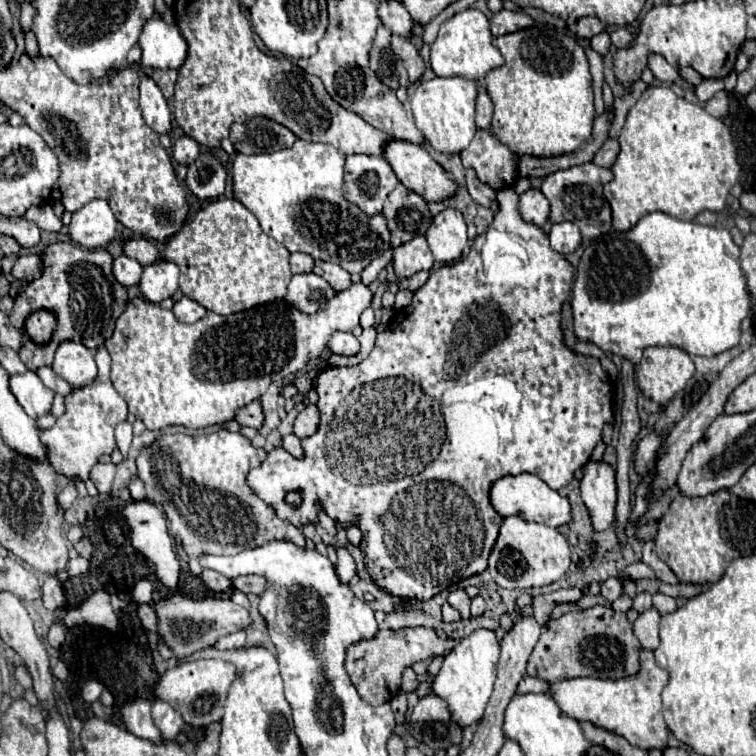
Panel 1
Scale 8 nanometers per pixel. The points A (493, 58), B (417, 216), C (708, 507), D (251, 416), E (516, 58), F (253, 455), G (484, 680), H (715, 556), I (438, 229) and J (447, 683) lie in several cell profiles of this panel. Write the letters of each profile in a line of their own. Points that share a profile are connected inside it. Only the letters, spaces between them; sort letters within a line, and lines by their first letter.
A
B
C H
D
E
F
G J
I

